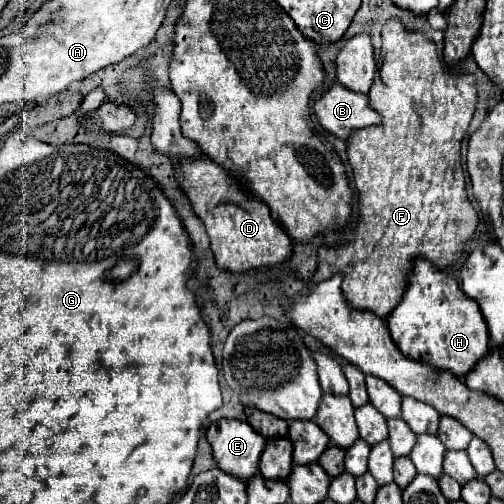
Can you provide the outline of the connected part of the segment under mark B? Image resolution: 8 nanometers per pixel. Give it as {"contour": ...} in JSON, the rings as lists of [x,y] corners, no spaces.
{"contour":[[[334,83],[314,103],[314,113],[320,125],[344,143],[348,143],[354,131],[382,123],[382,115],[370,107],[366,95],[358,95],[340,83]]]}

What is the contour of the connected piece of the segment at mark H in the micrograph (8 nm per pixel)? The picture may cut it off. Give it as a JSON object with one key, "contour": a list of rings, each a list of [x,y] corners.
{"contour":[[[424,259],[416,261],[404,299],[386,323],[404,357],[428,363],[438,371],[450,371],[460,379],[490,353],[490,339],[482,315],[478,315],[478,305],[464,295],[450,273],[438,271]]]}

